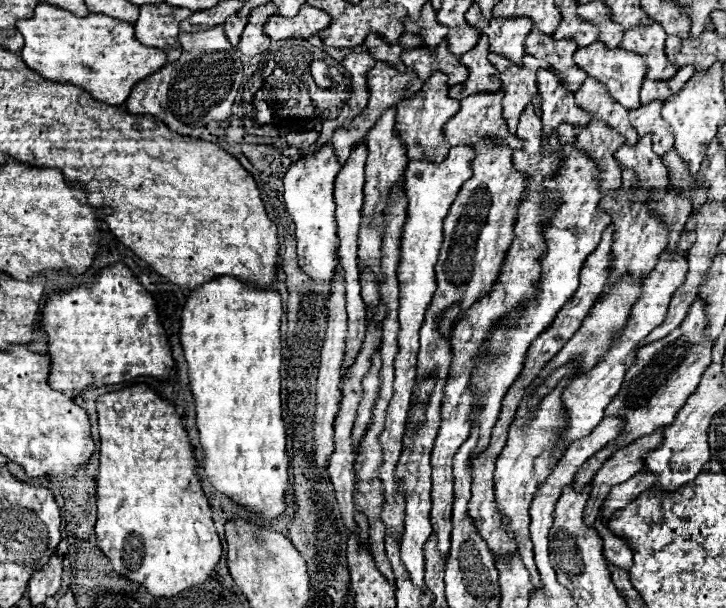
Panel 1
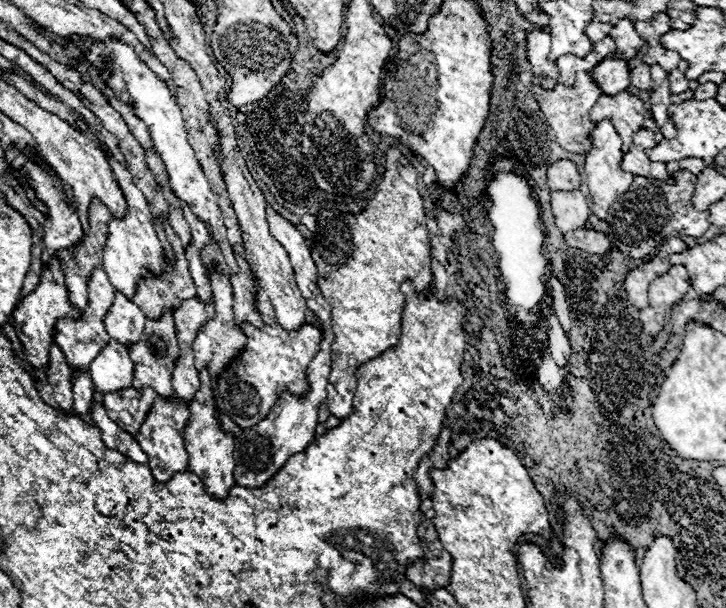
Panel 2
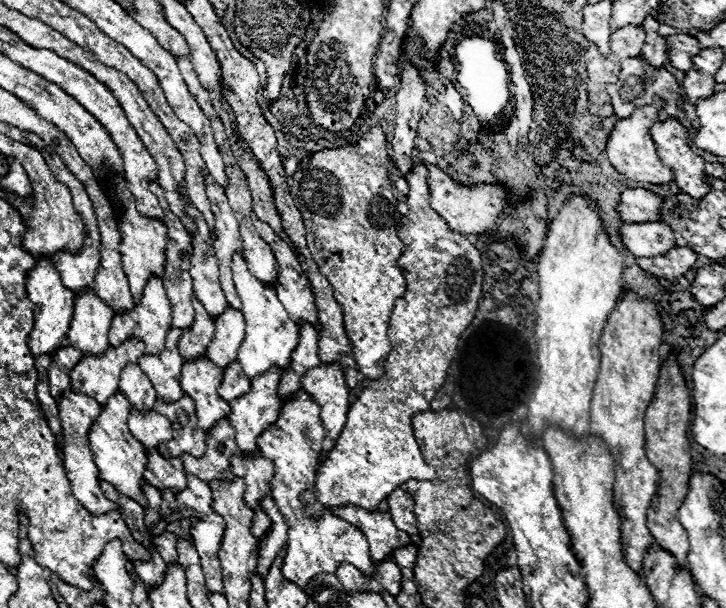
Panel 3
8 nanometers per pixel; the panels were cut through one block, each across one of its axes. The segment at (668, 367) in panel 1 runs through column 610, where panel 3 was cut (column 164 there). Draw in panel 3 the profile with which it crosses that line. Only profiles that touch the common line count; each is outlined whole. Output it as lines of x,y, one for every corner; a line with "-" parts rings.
184,394
180,402
162,402
162,398
158,398
154,410
164,414
172,422
172,440
158,446
158,452
164,458
180,456
184,452
192,454
194,458
204,456
206,432
198,426
196,406
192,404
192,398
188,398
188,394

